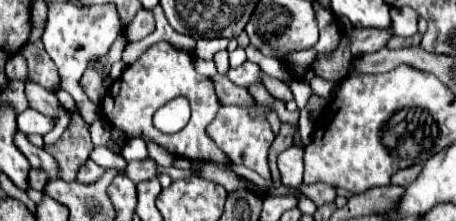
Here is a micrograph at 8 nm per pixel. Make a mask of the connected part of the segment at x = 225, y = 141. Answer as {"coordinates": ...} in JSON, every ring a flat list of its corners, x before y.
{"coordinates":[[254,104,254,106,222,106,216,118,208,124,206,132,212,142,226,154,230,164,244,164,250,170,256,170,264,180,270,182,270,168,268,168,268,148,274,140,274,134,266,122,266,114,270,106]]}

